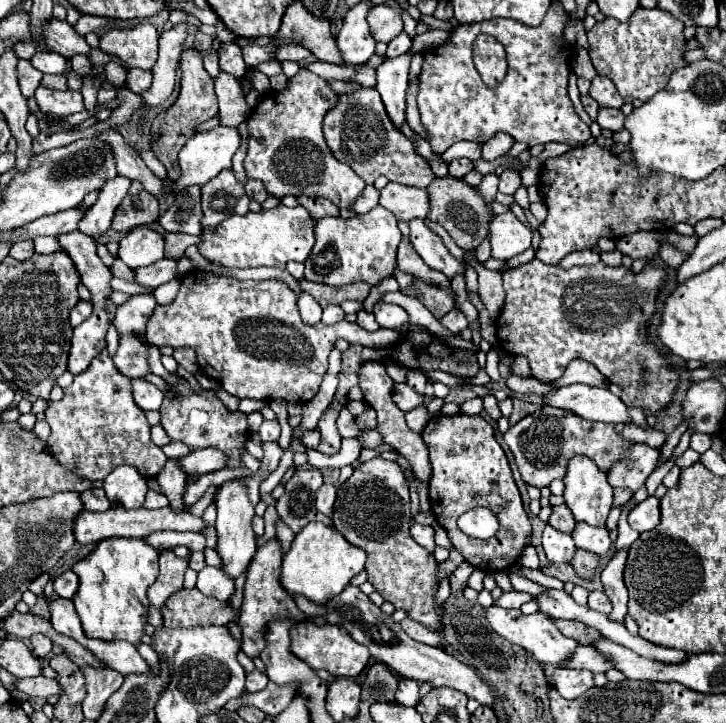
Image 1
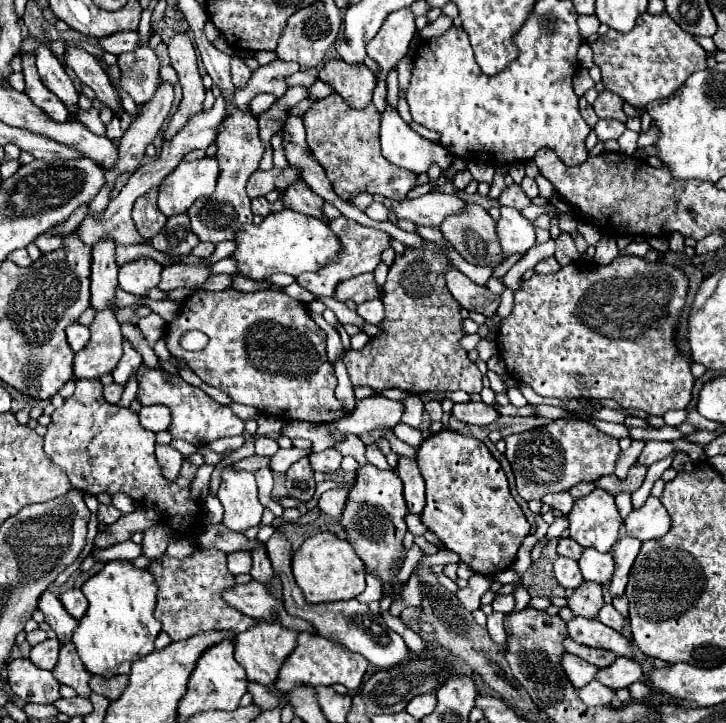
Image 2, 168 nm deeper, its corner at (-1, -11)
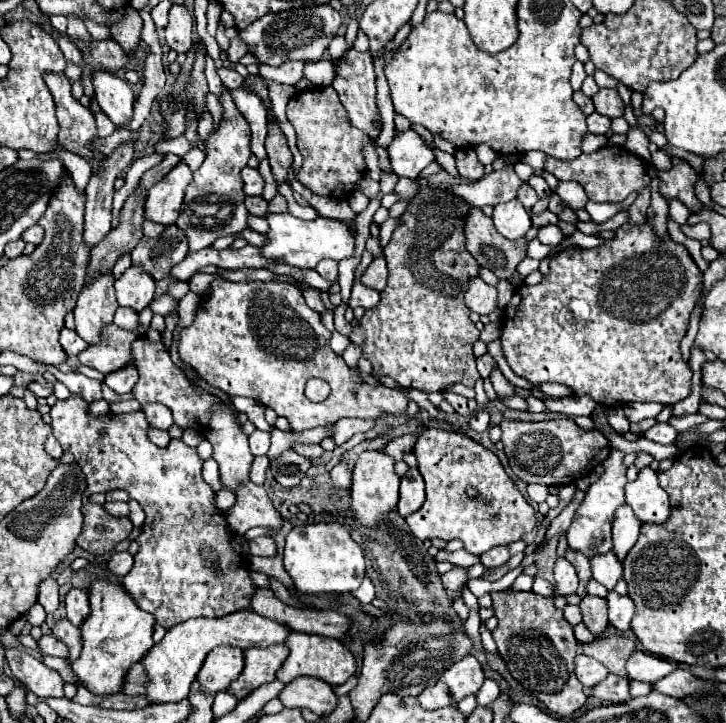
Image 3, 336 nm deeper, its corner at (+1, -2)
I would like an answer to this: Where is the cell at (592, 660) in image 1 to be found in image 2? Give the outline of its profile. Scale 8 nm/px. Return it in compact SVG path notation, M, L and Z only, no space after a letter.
M618 657L612 667L604 667L598 671L596 679L612 689L624 689L640 679L644 679L644 669L636 659Z

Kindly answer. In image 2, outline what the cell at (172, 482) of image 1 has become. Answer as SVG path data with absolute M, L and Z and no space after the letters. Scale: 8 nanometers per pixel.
M156 445L156 459L162 463L162 469L164 469L164 475L168 479L174 479L178 473L180 473L180 467L182 467L182 455L170 447L170 445Z

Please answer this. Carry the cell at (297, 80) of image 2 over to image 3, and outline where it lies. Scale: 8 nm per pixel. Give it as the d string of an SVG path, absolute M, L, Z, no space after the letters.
M320 60L320 62L306 62L304 66L304 76L314 84L314 86L328 86L332 84L334 78L334 62L332 60Z

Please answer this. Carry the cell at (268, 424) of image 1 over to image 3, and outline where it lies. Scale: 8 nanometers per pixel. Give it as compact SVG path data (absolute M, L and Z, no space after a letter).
M256 430L254 434L250 434L250 450L254 456L264 456L270 448L270 434L268 432L260 432Z

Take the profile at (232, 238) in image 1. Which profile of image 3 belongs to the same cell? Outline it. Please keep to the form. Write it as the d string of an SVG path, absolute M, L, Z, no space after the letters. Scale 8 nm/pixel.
M290 212L268 214L266 220L270 224L268 232L264 234L268 240L260 250L262 250L262 256L268 260L280 260L296 268L316 268L316 264L324 258L332 258L340 262L354 254L354 236L350 234L348 226L340 220L318 216L316 220L308 222L308 220L292 216Z

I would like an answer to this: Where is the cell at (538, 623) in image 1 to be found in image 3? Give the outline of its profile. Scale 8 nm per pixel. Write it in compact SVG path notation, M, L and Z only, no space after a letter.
M576 656L576 676L578 680L586 686L586 688L592 688L594 684L598 684L600 680L604 680L608 676L608 670L604 668L604 664L600 664L598 660L590 658L590 656Z

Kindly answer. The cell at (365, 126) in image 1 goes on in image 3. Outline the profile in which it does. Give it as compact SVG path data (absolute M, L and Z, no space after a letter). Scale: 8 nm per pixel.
M320 86L294 94L288 102L288 120L296 130L298 150L304 156L304 166L298 174L298 182L320 196L348 198L354 192L356 182L368 170L362 150L370 138L364 134L364 130L350 126L336 90L332 86Z

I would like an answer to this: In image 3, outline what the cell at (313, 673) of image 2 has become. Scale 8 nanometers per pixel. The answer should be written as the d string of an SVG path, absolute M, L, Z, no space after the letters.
M292 632L286 638L286 646L290 648L290 656L282 664L282 668L276 672L276 678L284 684L292 682L298 676L314 676L328 682L330 686L336 686L336 684L344 684L350 676L356 674L356 658L344 646L342 640L316 636L316 634L304 634L304 632Z

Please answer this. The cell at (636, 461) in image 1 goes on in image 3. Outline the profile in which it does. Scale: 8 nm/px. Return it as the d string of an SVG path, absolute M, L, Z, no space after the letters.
M656 424L644 432L644 438L658 442L658 444L672 444L676 440L676 436L678 436L678 432L670 424Z

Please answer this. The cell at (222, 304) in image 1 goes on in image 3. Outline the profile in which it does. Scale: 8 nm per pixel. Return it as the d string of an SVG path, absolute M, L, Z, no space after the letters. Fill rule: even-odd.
M214 280L210 284L210 296L204 298L196 310L194 322L188 328L180 328L178 338L178 354L190 364L210 386L220 388L228 396L246 396L268 408L272 408L278 416L288 418L294 432L302 432L306 428L326 426L340 418L378 418L382 412L386 414L404 414L408 408L408 394L398 388L388 386L368 386L354 384L350 378L350 370L346 362L336 356L330 346L330 332L322 326L320 314L310 310L302 290L288 282L228 282ZM308 378L326 380L332 388L330 396L324 402L310 402L304 394L304 386Z

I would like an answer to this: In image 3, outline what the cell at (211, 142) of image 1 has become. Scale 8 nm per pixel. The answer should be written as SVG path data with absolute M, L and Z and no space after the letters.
M180 162L178 166L174 166L174 170L170 170L170 174L166 174L156 186L152 186L146 198L146 220L164 226L176 222L190 178L192 170L188 168L188 164Z

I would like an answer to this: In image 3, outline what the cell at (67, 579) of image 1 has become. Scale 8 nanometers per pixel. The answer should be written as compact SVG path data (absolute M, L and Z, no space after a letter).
M72 588L68 594L66 594L66 612L68 612L68 620L74 624L74 626L80 626L82 620L88 616L90 612L90 606L88 606L88 592L84 588Z

